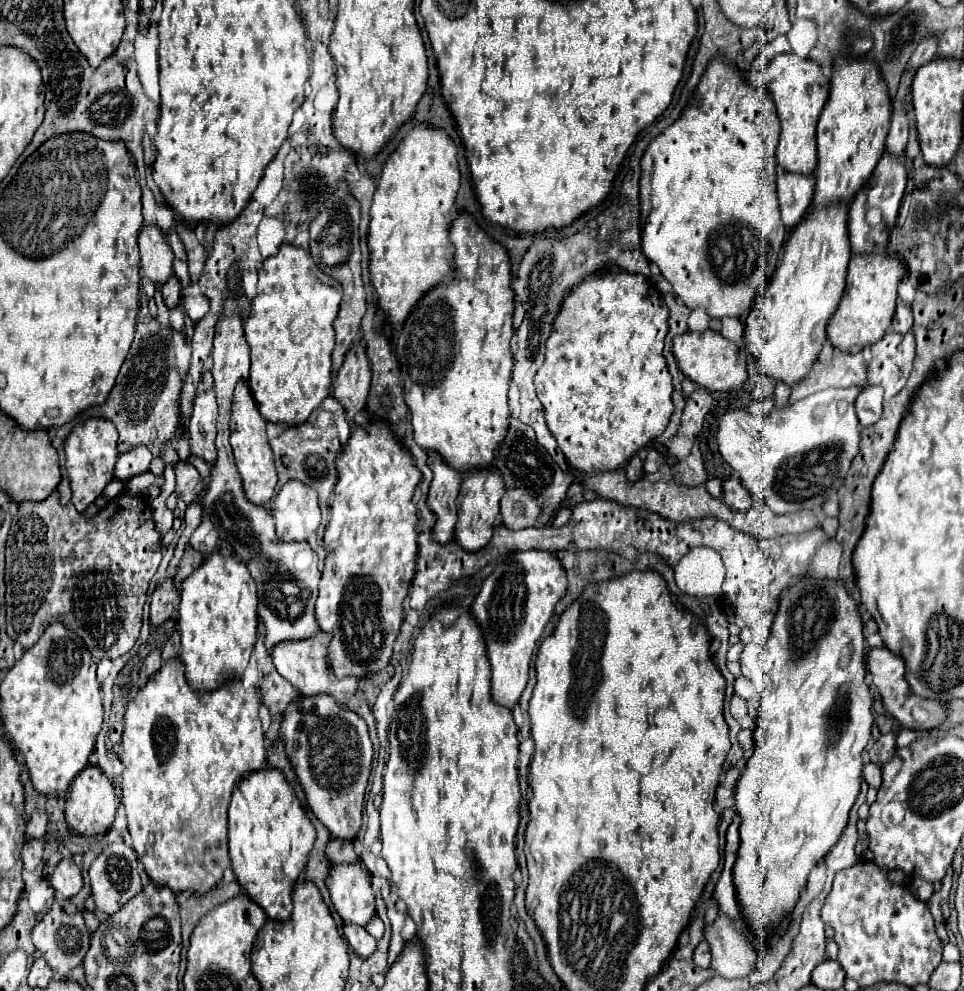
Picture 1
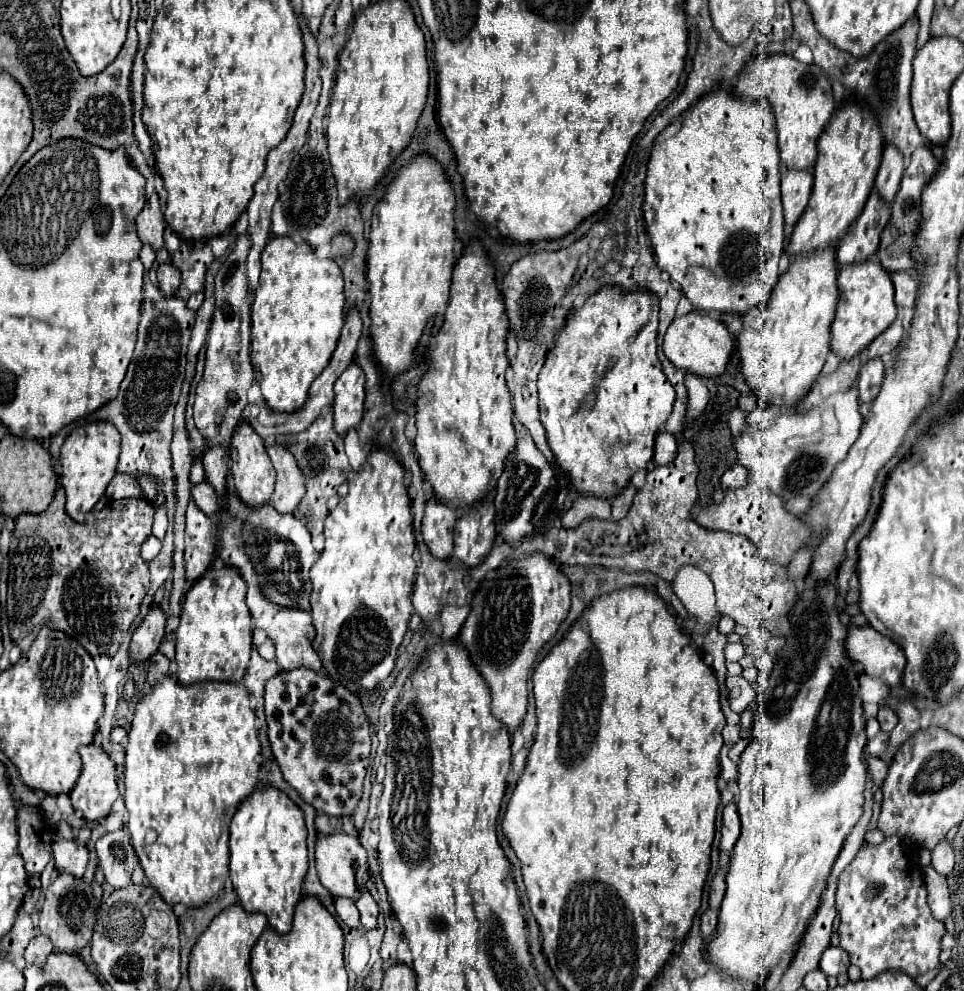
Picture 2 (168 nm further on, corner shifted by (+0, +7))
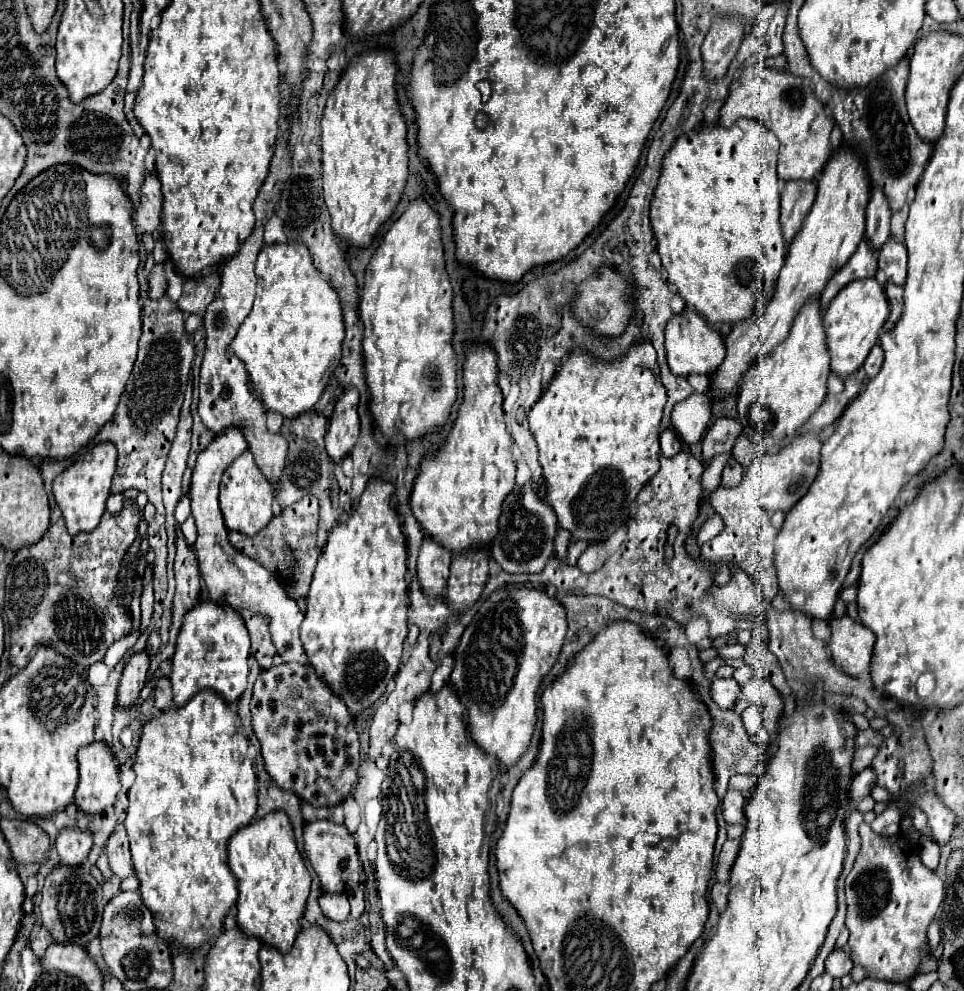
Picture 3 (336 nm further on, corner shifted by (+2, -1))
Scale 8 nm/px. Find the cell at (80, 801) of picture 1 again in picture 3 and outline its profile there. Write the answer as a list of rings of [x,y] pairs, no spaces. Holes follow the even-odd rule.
[[[93,742],[79,750],[79,786],[75,790],[75,806],[85,814],[103,814],[115,804],[121,790],[119,770],[111,748]]]

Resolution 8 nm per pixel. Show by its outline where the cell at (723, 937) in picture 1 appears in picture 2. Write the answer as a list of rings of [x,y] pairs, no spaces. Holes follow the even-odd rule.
[[[717,870],[711,880],[711,888],[709,888],[709,906],[719,908],[723,896],[725,896],[725,872]]]

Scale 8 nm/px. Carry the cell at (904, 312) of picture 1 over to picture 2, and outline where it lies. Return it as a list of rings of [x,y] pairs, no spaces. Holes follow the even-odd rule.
[[[891,272],[893,284],[895,284],[895,300],[897,306],[913,308],[915,294],[917,294],[917,282],[913,280],[911,272]]]

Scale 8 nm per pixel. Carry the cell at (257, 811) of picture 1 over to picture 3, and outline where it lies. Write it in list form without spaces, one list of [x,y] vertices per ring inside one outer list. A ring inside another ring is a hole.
[[[273,810],[267,816],[239,828],[227,848],[227,864],[237,880],[237,924],[247,936],[261,938],[279,952],[289,952],[299,932],[299,918],[311,888],[311,876],[297,850],[291,820],[285,812]]]

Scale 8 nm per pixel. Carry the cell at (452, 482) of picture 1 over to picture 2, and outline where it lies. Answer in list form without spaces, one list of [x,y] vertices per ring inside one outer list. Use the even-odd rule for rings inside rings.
[[[431,498],[425,506],[423,518],[423,540],[429,552],[437,560],[449,560],[453,552],[453,528],[457,522],[457,512],[435,498]]]

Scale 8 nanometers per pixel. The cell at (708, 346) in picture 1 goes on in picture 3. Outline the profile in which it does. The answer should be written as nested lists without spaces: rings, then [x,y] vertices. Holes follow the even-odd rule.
[[[685,308],[681,316],[677,314],[671,318],[665,330],[665,350],[667,350],[667,364],[677,376],[713,374],[725,358],[725,342],[721,334],[715,328],[711,328],[707,320],[691,308]]]

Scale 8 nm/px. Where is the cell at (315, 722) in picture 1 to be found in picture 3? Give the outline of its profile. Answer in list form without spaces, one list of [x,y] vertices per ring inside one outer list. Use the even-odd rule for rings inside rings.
[[[279,664],[263,670],[253,688],[251,700],[253,730],[261,742],[261,754],[265,760],[265,770],[279,784],[279,788],[297,794],[301,800],[311,802],[317,808],[333,808],[345,802],[357,784],[357,770],[361,766],[359,736],[355,730],[355,720],[349,714],[345,702],[337,698],[309,664]]]

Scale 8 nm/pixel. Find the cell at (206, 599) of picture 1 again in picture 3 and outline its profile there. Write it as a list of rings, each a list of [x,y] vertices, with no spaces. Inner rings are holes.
[[[211,598],[201,600],[189,614],[185,614],[185,622],[179,630],[175,654],[171,658],[173,672],[169,676],[173,684],[173,702],[183,706],[195,696],[199,690],[209,688],[221,694],[227,702],[235,702],[241,698],[247,688],[247,672],[249,672],[249,634],[245,630],[245,622],[237,610],[233,610],[227,602],[217,602]]]

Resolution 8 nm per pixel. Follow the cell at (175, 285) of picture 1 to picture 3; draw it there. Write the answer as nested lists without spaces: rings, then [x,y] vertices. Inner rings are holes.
[[[155,264],[155,268],[149,274],[149,298],[153,298],[153,300],[163,298],[165,290],[167,290],[165,268],[163,268],[163,264]]]

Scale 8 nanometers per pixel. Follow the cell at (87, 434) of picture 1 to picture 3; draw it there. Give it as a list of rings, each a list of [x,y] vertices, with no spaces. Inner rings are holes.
[[[101,442],[83,452],[69,468],[65,468],[53,480],[53,496],[57,506],[61,508],[67,532],[71,536],[79,532],[91,532],[93,528],[97,528],[101,514],[105,512],[105,500],[109,498],[111,478],[115,474],[115,462],[117,462],[117,448],[113,446],[113,442]]]

